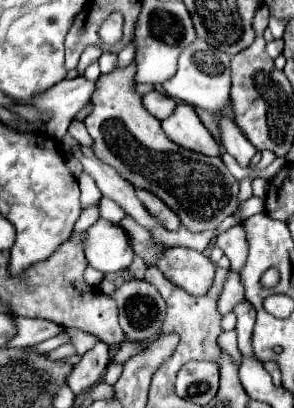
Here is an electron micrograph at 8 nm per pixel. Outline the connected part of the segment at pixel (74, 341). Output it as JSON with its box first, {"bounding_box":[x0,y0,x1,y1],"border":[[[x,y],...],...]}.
{"bounding_box":[63,328,99,354],"border":[[[63,328],[63,334],[67,334],[71,338],[71,346],[77,350],[77,354],[85,354],[87,348],[91,348],[95,342],[99,342],[99,338],[87,334],[87,332],[79,332],[77,328]]]}

